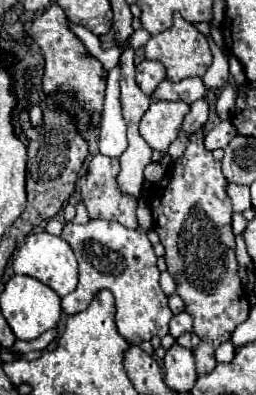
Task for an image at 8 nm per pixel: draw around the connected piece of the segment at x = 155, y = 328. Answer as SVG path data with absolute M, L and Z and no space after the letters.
M90 219L84 225L66 223L62 229L62 239L70 243L74 249L74 255L78 259L78 287L62 297L62 309L66 315L74 315L78 311L84 311L88 307L92 295L100 289L110 289L116 299L116 327L122 337L126 337L128 343L138 345L140 341L150 341L154 335L164 337L168 335L168 319L172 317L172 311L168 309L168 297L162 293L158 277L160 271L156 267L156 255L152 249L152 243L146 237L144 229L128 229L116 221L102 221L102 219Z

